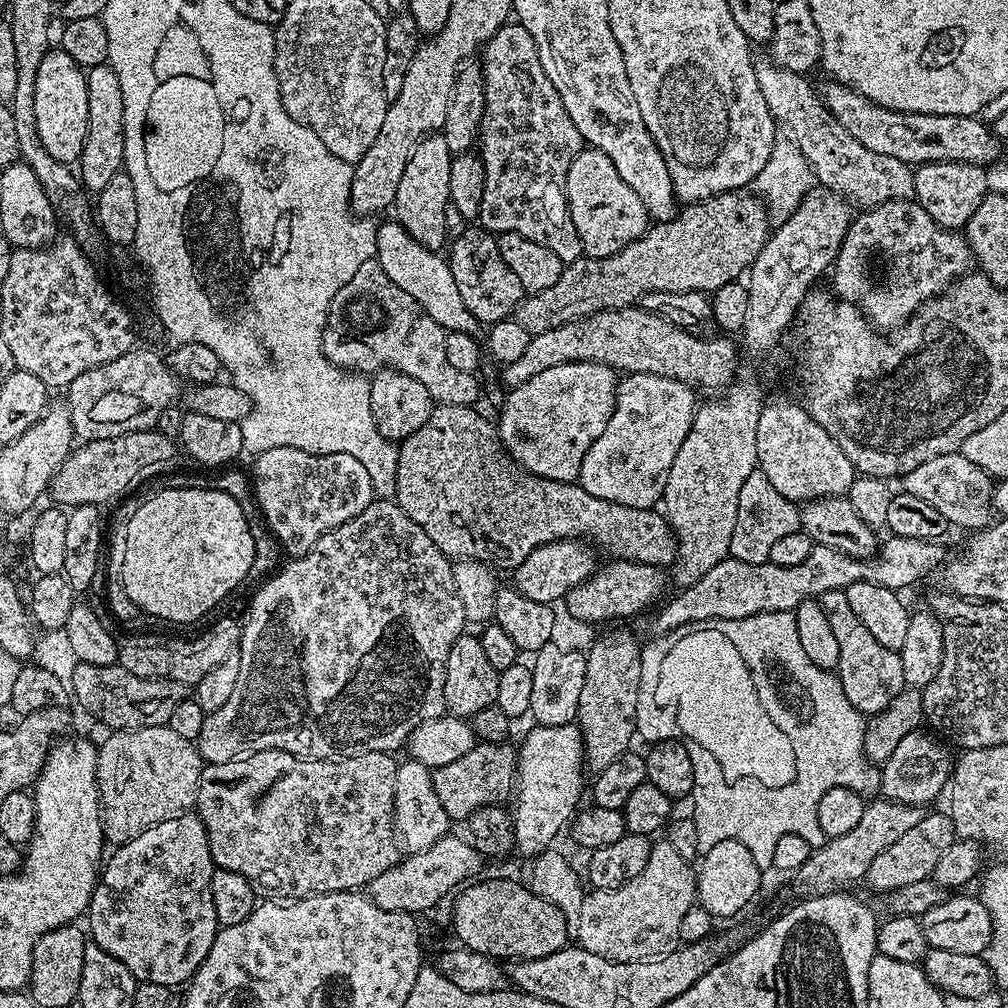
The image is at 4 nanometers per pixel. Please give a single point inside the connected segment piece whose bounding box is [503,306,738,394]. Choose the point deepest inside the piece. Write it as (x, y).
(630, 340)

